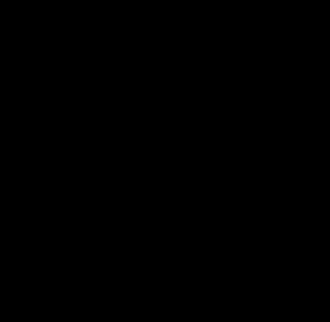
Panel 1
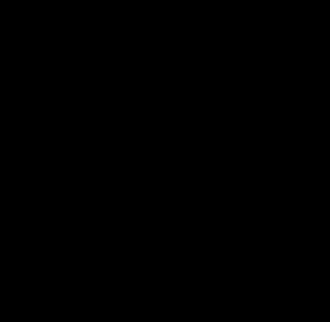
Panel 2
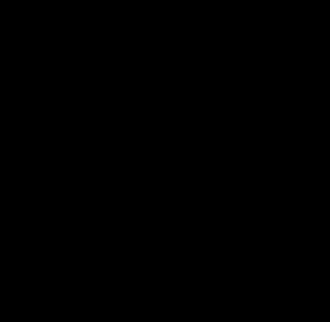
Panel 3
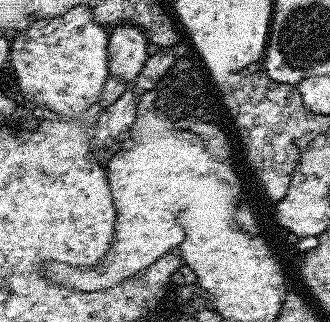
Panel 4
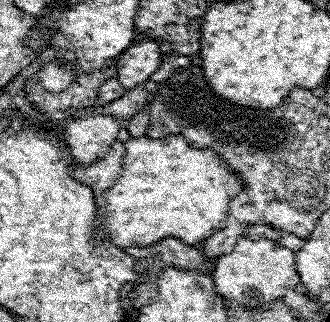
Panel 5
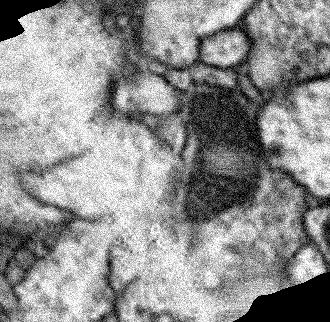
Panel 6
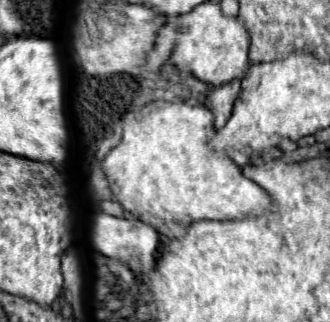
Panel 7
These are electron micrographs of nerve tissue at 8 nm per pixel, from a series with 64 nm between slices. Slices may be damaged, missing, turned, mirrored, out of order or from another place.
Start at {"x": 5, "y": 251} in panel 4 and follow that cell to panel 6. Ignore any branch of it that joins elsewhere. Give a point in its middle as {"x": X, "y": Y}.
{"x": 29, "y": 91}

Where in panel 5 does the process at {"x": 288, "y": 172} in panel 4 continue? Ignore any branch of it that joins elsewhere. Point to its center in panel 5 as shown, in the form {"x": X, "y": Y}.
{"x": 266, "y": 149}

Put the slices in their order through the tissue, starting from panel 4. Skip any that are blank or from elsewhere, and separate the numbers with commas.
4, 6, 7, 5

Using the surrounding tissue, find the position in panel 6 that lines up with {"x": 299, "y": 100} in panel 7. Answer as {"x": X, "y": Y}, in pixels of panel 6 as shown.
{"x": 50, "y": 298}

